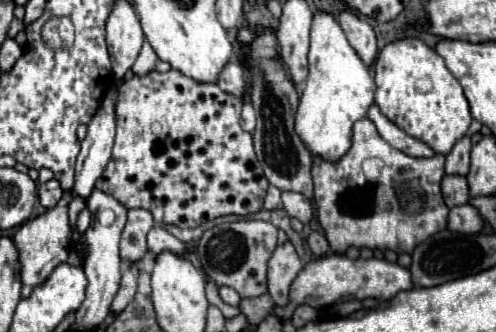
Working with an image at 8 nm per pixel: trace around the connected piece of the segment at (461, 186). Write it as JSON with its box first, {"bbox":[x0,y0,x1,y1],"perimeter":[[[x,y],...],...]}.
{"bbox":[442,176,470,208],"perimeter":[[[444,176],[442,178],[442,196],[444,196],[444,202],[448,208],[466,204],[470,200],[466,176]]]}

